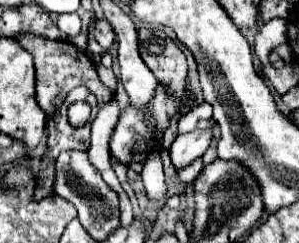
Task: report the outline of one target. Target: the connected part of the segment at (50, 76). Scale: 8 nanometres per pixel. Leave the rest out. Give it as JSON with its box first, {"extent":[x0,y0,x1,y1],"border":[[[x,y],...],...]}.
{"extent":[17,34,113,116],"border":[[[23,34],[23,36],[17,36],[17,42],[33,56],[35,60],[35,72],[37,72],[37,102],[39,106],[43,108],[43,112],[47,116],[53,116],[53,112],[63,104],[65,96],[75,88],[75,86],[81,86],[85,84],[95,96],[97,96],[97,102],[99,106],[107,104],[113,96],[113,92],[101,84],[99,76],[97,76],[97,70],[95,70],[95,64],[91,60],[91,56],[85,52],[85,50],[79,50],[77,46],[73,46],[71,42],[61,42],[61,40],[45,40],[41,36],[29,36],[29,34]]]}

